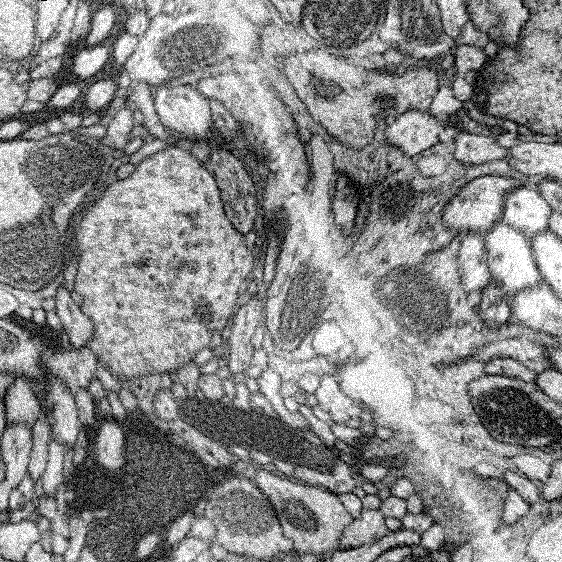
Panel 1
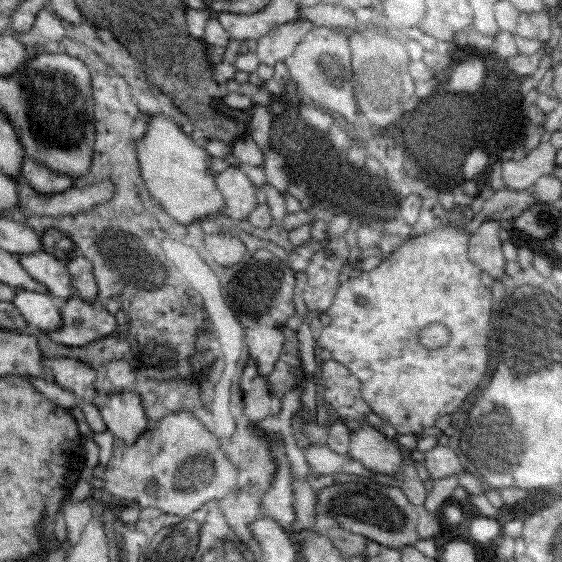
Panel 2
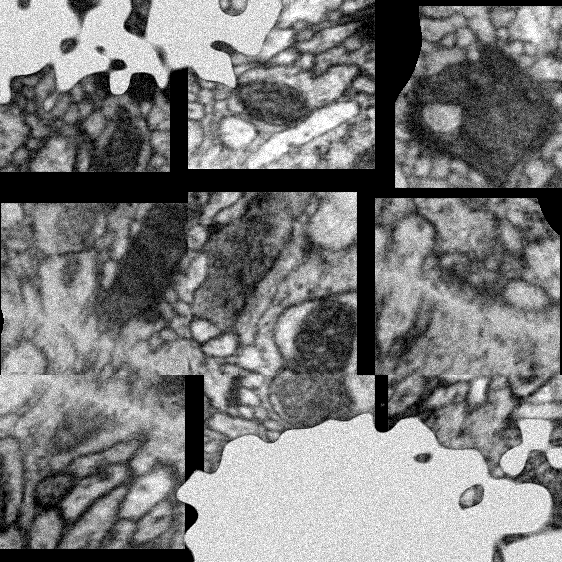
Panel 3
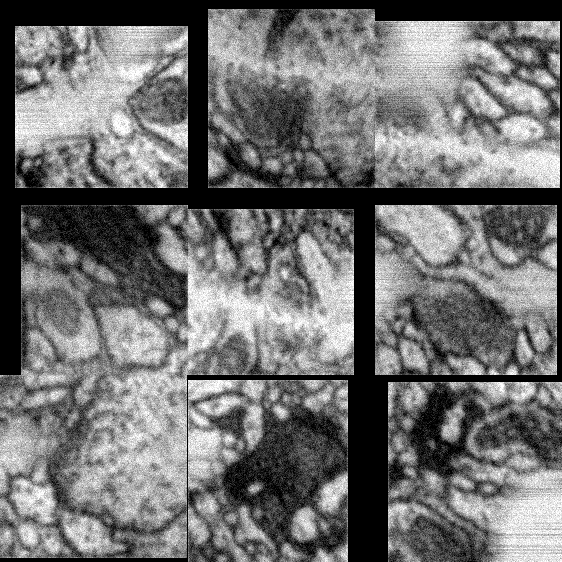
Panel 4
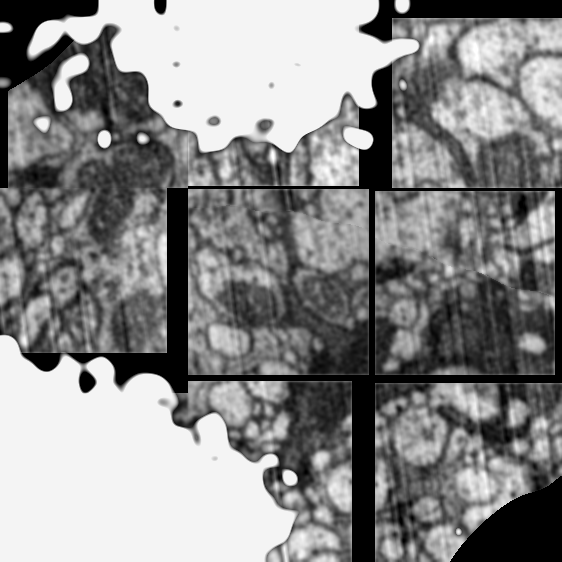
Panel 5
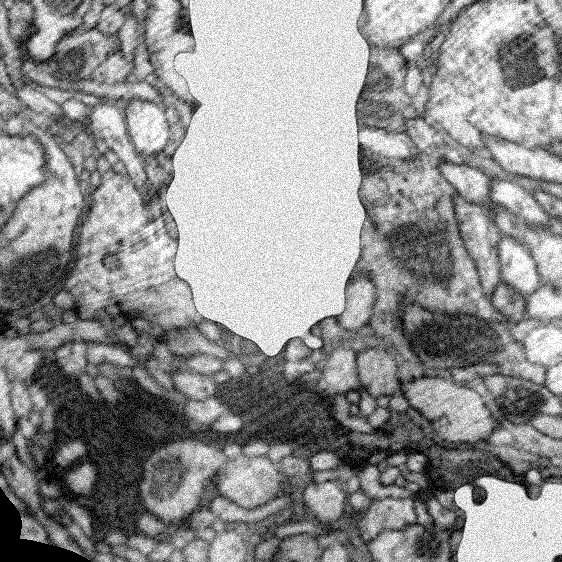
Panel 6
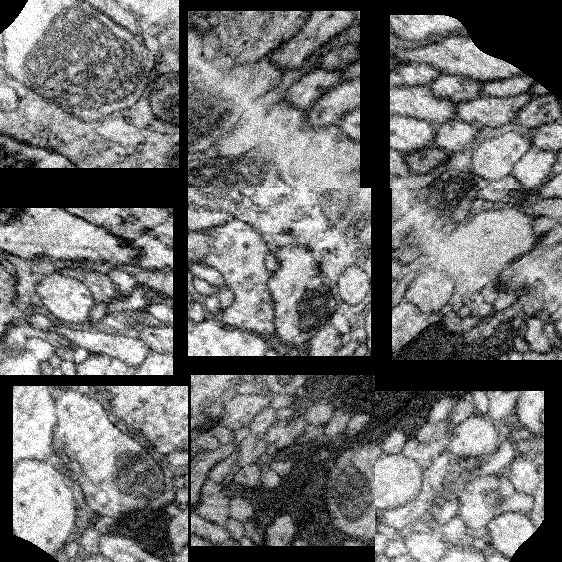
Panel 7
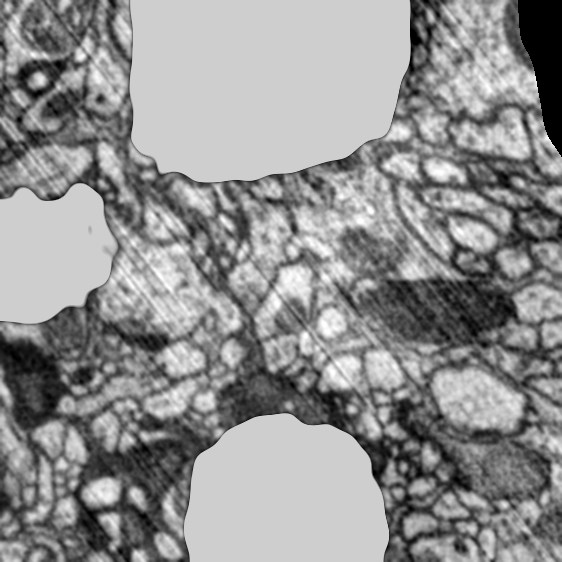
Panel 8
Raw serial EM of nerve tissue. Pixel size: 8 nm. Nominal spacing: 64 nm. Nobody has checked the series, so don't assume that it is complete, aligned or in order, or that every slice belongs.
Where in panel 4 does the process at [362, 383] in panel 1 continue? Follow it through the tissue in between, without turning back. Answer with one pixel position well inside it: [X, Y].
[411, 219]

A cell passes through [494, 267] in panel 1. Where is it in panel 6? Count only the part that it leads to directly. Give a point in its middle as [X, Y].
[517, 266]

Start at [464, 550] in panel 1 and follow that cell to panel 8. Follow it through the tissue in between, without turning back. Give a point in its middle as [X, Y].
[448, 508]

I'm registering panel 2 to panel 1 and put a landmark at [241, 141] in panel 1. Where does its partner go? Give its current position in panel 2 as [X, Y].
[324, 426]

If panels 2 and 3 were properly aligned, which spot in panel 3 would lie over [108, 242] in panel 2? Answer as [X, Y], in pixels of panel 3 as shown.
[58, 445]

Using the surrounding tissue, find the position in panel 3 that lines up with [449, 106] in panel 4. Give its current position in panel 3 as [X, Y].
[100, 450]

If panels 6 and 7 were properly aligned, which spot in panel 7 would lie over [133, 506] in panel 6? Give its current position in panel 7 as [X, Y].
[346, 540]

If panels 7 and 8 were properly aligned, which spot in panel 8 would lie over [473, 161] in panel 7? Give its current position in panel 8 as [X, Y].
[518, 293]

